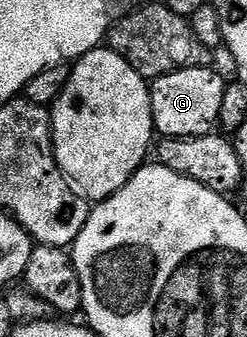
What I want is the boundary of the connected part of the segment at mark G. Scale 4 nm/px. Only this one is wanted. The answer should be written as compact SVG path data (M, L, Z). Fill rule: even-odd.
M213 67L180 69L152 82L149 94L153 127L162 138L202 137L218 128L219 111L223 108L223 91L227 81L215 70Z

